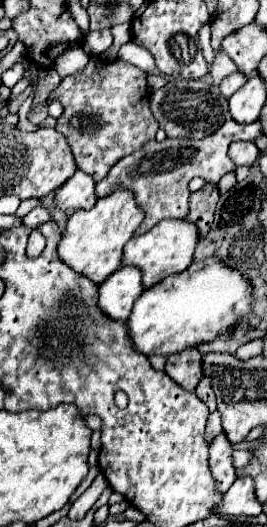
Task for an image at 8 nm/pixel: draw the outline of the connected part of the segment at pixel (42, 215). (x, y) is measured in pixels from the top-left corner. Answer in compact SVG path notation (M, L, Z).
M36 206L28 216L24 216L24 224L30 226L30 228L36 228L44 222L48 222L52 216L50 216L50 210L46 206Z

